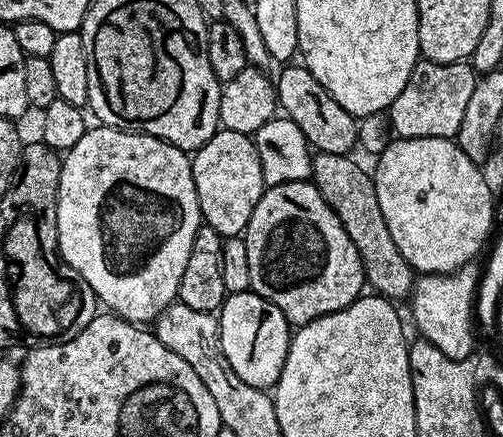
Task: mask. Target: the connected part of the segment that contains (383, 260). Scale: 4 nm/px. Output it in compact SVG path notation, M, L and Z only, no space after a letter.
M317 151L311 161L312 184L321 191L322 198L341 219L346 234L361 255L366 284L370 288L372 286L378 296L391 301L406 300L414 292L415 271L393 242L377 200L374 178L352 159L344 153Z

